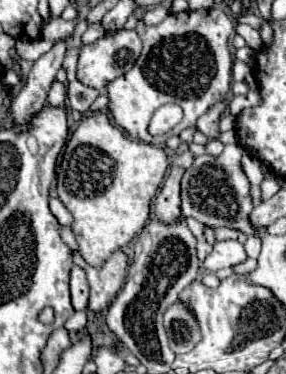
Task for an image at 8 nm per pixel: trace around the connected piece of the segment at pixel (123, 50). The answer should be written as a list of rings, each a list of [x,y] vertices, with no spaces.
[[[120,29],[112,37],[100,37],[92,45],[84,45],[78,59],[78,81],[106,91],[108,83],[130,71],[142,51],[142,41],[132,29]]]

